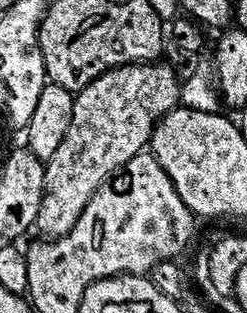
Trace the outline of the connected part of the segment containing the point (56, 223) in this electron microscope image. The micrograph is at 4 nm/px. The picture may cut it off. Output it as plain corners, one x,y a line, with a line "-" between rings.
157,59
154,61
141,61
134,65
120,65
117,69
106,71
102,75
98,75
98,79
94,79
85,87
79,90
74,96
74,115
70,115
70,128
66,130
66,139
62,139
62,144
58,146
58,151
54,151
54,155
45,164
45,185
44,194
42,195
41,207
38,209
35,228
41,229
43,236
48,239
55,239
61,237
64,233
69,233
74,227
74,223
78,219
78,215
82,215
82,211
86,207
86,203
94,195
94,191
103,183
108,180
113,173
124,168
124,164
130,159
134,159
134,155
145,152
146,146
152,140
152,130
155,128
156,123
160,120
161,116
168,113
175,107
181,104
180,102
180,86
181,78
176,78
176,73
168,65
163,65
163,60

